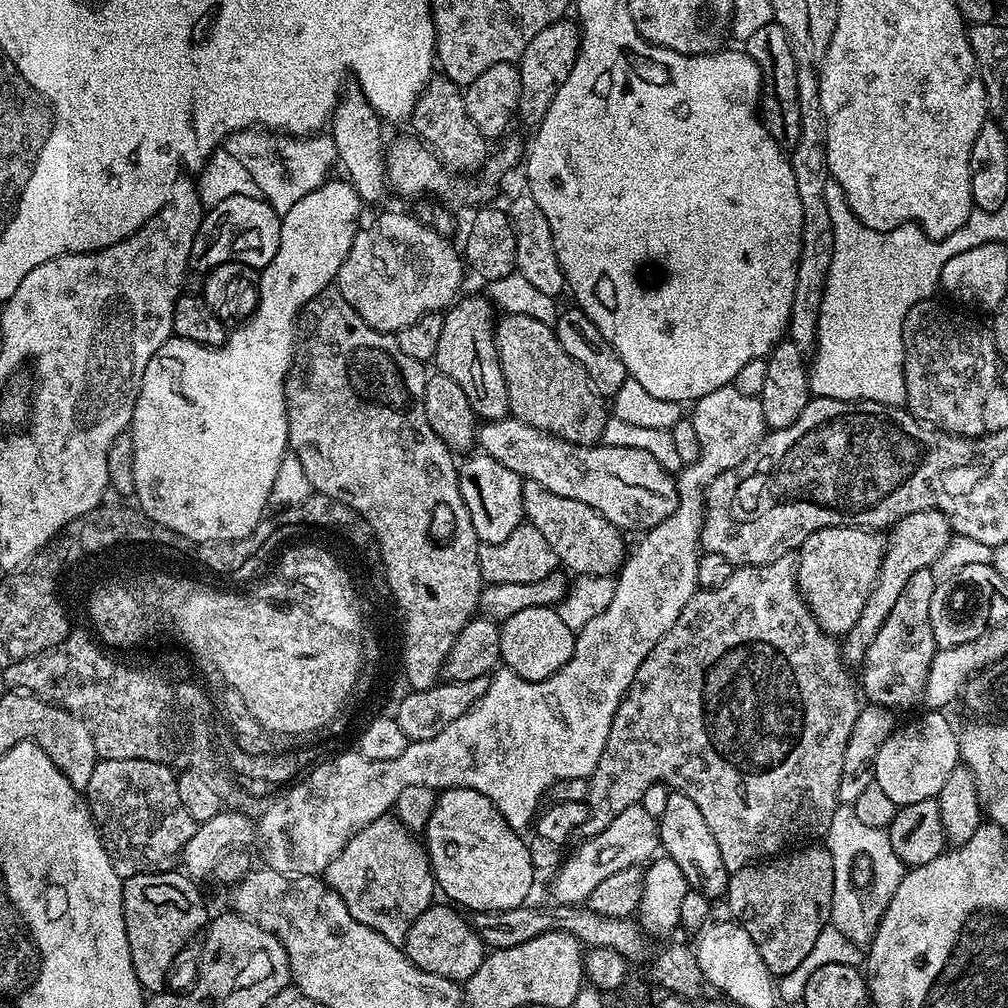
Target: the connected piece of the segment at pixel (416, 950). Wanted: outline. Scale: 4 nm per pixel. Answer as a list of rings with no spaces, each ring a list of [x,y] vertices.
[[[433,903],[432,907],[418,914],[406,934],[402,947],[414,962],[414,966],[447,980],[463,982],[472,977],[478,966],[482,966],[486,945],[480,935],[472,929],[471,919],[463,911],[457,910],[451,903],[443,903]]]

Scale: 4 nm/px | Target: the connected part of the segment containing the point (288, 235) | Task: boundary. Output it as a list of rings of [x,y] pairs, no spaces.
[[[328,179],[325,184],[318,186],[318,190],[306,194],[306,198],[298,198],[298,202],[294,202],[294,206],[290,206],[290,210],[283,212],[280,222],[278,250],[274,254],[274,258],[270,258],[268,265],[260,272],[260,301],[256,311],[248,317],[246,322],[237,327],[240,329],[233,336],[231,333],[224,343],[219,346],[190,342],[184,340],[181,336],[173,335],[171,340],[165,342],[158,349],[154,358],[150,358],[150,362],[142,374],[140,393],[136,399],[130,425],[132,441],[134,442],[133,466],[134,486],[136,487],[134,500],[141,511],[149,515],[155,522],[160,522],[164,530],[177,531],[178,534],[193,539],[194,542],[207,542],[214,538],[235,538],[236,536],[244,536],[244,532],[248,532],[248,528],[252,528],[252,524],[256,524],[256,516],[260,516],[260,504],[264,504],[264,496],[268,496],[268,484],[272,484],[272,476],[277,474],[278,468],[282,465],[282,458],[289,451],[288,415],[286,414],[284,383],[289,370],[292,368],[292,358],[295,356],[298,347],[296,328],[298,329],[300,313],[303,312],[310,301],[316,299],[321,292],[331,285],[328,284],[331,280],[333,283],[339,277],[342,262],[346,262],[346,254],[350,254],[350,246],[354,242],[358,225],[361,223],[361,221],[359,222],[360,208],[362,209],[360,195],[353,190],[347,179],[336,179]]]

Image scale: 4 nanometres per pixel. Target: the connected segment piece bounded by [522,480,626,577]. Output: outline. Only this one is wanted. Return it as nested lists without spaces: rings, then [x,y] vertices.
[[[524,480],[522,506],[525,521],[534,525],[546,537],[546,542],[550,542],[550,550],[554,550],[557,561],[569,573],[611,577],[619,573],[626,559],[623,540],[625,537],[621,529],[602,518],[602,514],[598,514],[590,506],[586,506],[586,502],[574,502],[574,498],[554,494],[546,490],[546,486],[538,486],[538,482]]]

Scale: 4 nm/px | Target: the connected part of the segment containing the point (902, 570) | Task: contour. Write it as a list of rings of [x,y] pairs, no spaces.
[[[936,508],[906,514],[906,518],[891,525],[886,536],[884,557],[876,585],[872,587],[872,593],[866,600],[866,606],[862,608],[862,614],[858,616],[858,622],[854,622],[854,626],[842,640],[842,651],[849,665],[863,665],[866,650],[870,650],[870,642],[874,642],[874,634],[882,630],[882,622],[886,622],[890,610],[894,610],[894,602],[898,602],[898,594],[902,594],[906,582],[910,582],[910,574],[914,574],[914,570],[931,568],[938,554],[946,550],[953,535],[952,529],[948,526],[948,520]]]

